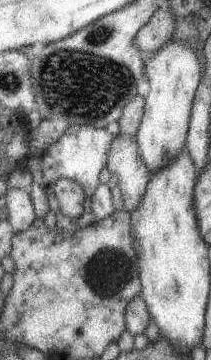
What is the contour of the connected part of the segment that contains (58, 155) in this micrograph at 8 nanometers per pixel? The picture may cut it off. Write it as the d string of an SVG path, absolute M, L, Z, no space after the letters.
M70 125L54 144L45 148L42 160L45 167L53 172L54 178L70 179L71 181L76 182L81 186L81 189L83 189L83 193L85 194L83 213L77 220L70 220L65 217L57 207L52 182L43 187L47 196L48 210L55 215L56 228L65 231L73 231L75 229L83 229L94 222L95 219L90 210L91 196L100 184L98 174L106 166L107 152L109 151L109 146L112 141L113 138L111 134L109 134L107 130L104 130L104 128L101 129L86 125Z

